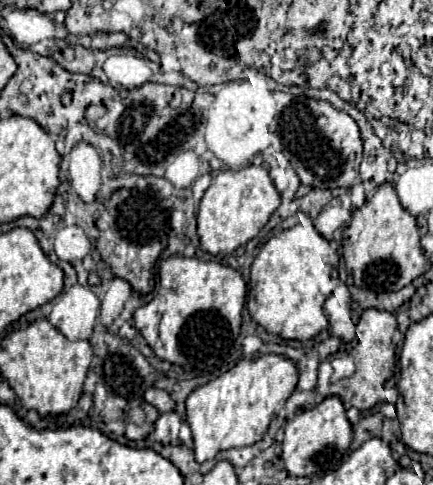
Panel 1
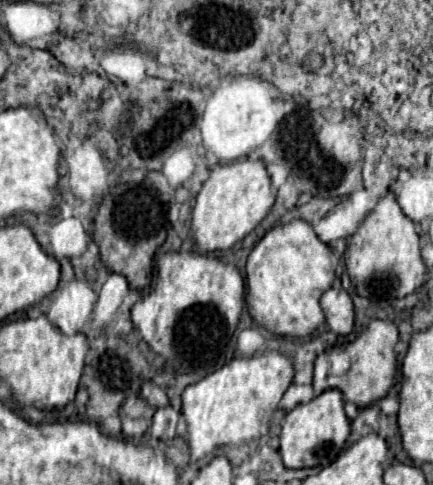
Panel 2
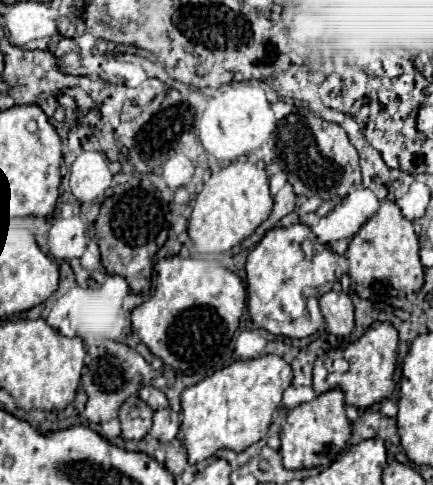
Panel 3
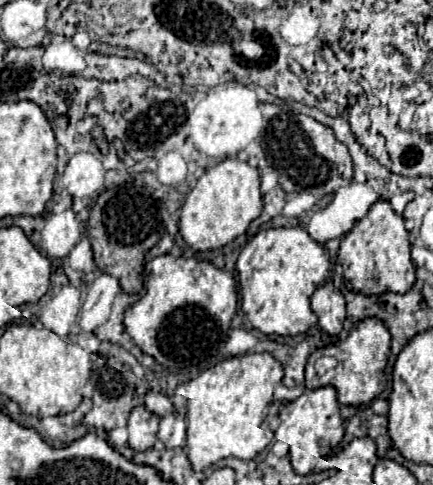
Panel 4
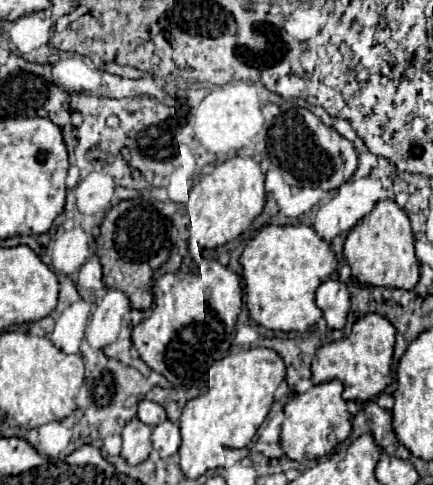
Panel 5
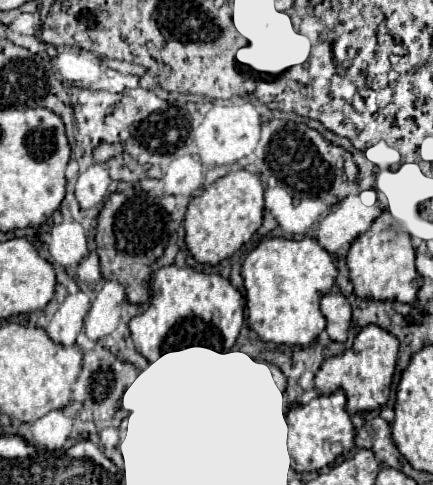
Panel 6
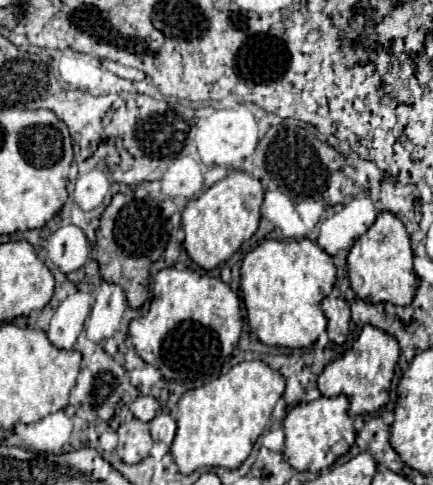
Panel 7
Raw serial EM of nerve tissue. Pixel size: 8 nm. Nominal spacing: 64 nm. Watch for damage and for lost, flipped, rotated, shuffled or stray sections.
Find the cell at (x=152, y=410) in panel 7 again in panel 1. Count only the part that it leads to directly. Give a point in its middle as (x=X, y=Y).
(x=163, y=402)

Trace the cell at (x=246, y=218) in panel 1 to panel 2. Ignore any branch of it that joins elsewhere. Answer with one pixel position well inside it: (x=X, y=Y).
(x=237, y=197)

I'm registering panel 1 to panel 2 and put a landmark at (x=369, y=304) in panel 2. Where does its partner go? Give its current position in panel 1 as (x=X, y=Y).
(x=366, y=297)

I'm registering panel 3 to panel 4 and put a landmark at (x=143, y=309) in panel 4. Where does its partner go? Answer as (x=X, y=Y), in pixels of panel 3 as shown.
(x=151, y=313)

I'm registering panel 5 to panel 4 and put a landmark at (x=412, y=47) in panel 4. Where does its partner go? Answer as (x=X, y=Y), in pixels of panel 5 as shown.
(x=418, y=41)

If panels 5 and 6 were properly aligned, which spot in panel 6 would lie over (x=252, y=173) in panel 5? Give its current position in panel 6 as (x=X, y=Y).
(x=254, y=183)

